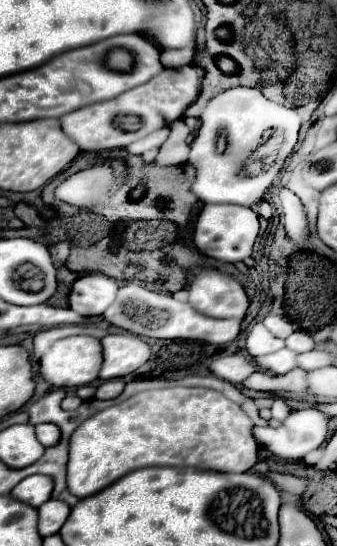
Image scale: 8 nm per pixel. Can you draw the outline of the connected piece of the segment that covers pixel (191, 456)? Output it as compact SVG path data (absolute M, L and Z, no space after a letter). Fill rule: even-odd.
M167 387L151 389L129 397L119 405L111 405L87 421L83 421L69 441L69 463L67 463L67 487L69 491L83 499L99 493L119 477L133 469L151 465L191 465L207 471L221 473L245 473L257 463L259 445L253 437L253 421L245 411L229 401L225 395L213 389L193 389L193 387Z

